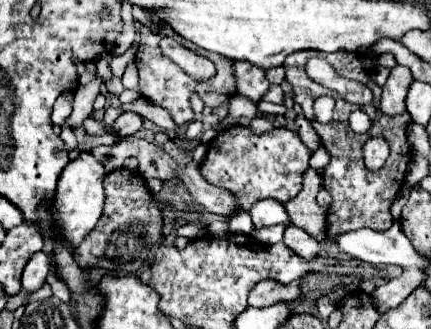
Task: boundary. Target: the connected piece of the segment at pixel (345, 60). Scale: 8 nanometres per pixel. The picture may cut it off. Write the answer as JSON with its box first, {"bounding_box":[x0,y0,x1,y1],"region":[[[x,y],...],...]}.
{"bounding_box":[311,52,379,112],"region":[[[311,52],[311,56],[323,56],[323,58],[327,58],[329,64],[335,66],[339,74],[343,74],[347,78],[353,78],[353,80],[361,80],[371,90],[375,90],[375,102],[373,102],[373,112],[375,112],[375,106],[379,106],[379,86],[373,86],[371,76],[369,76],[367,70],[363,70],[361,58],[357,54],[349,54],[349,52],[333,52],[333,54]]]}

